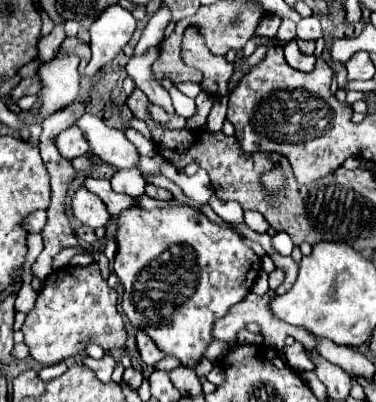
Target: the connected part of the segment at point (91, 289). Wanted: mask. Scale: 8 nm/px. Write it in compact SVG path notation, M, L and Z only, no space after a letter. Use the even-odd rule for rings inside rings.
M97 263L87 267L69 265L51 273L51 277L45 279L33 311L27 313L23 335L31 357L41 365L53 365L71 355L79 355L89 343L97 343L105 351L113 351L121 349L127 341L123 317L117 311L117 291L101 277Z

